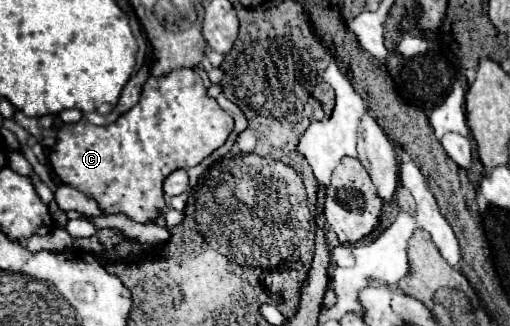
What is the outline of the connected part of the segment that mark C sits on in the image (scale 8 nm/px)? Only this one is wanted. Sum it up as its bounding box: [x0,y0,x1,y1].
[48,69,234,223]

